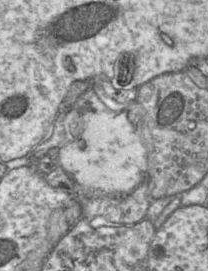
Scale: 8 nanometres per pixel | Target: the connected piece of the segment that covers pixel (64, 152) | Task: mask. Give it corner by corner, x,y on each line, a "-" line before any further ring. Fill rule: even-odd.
93,88
87,89
76,101
74,108
78,111
83,124
79,139
59,148
60,166
74,182
85,190
97,195
124,195
132,192
147,177
147,148
136,127
127,114
107,108

